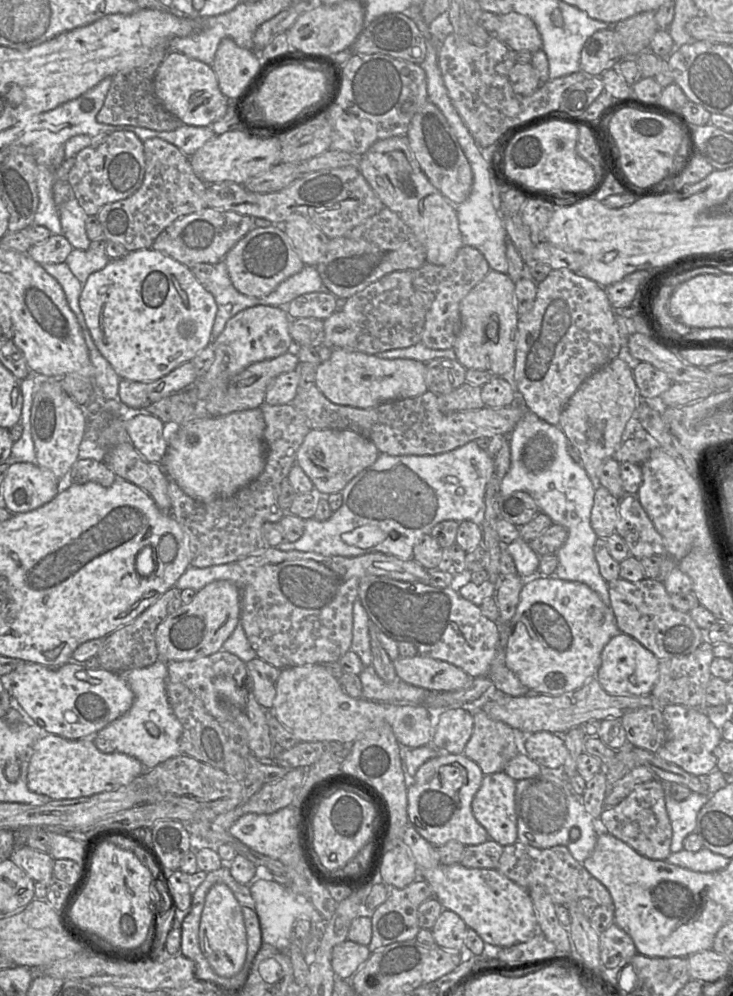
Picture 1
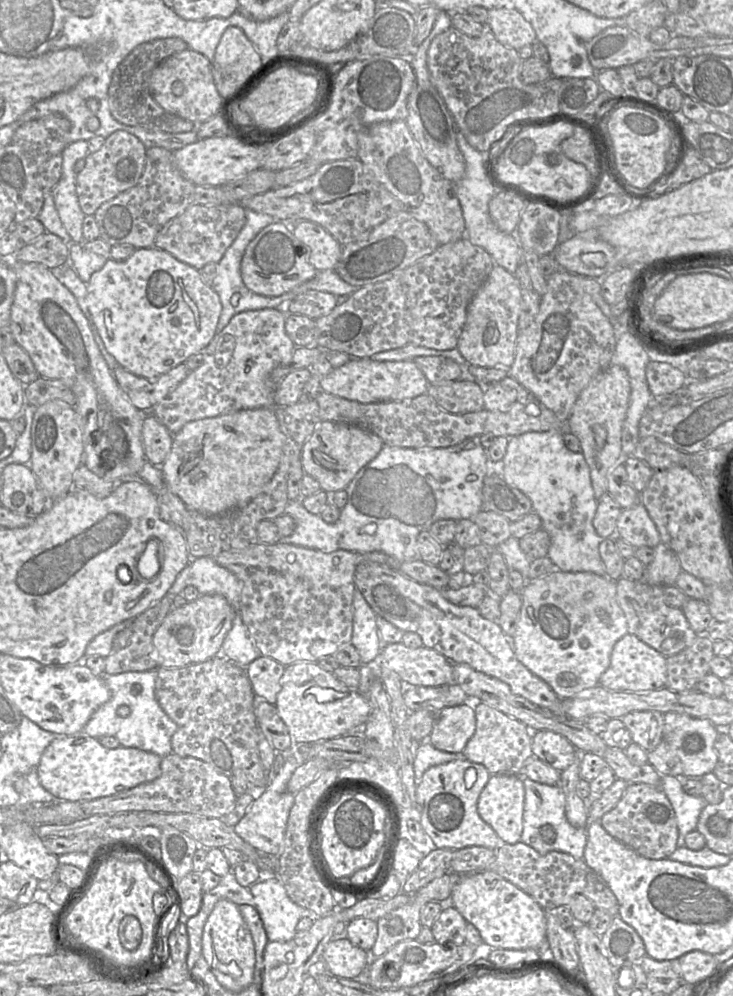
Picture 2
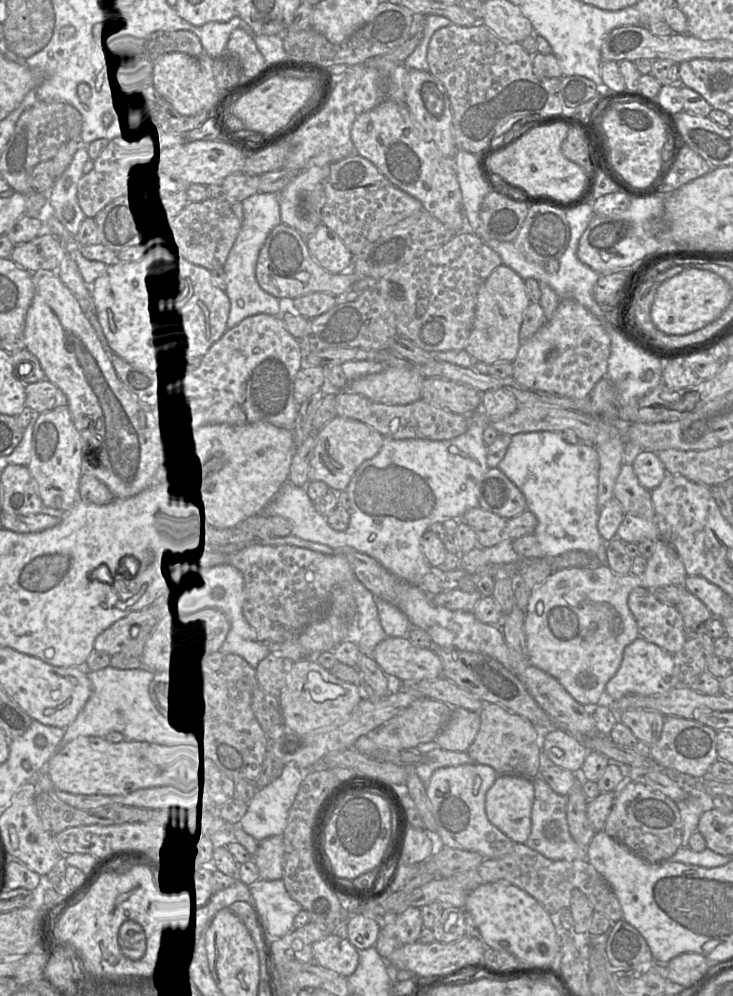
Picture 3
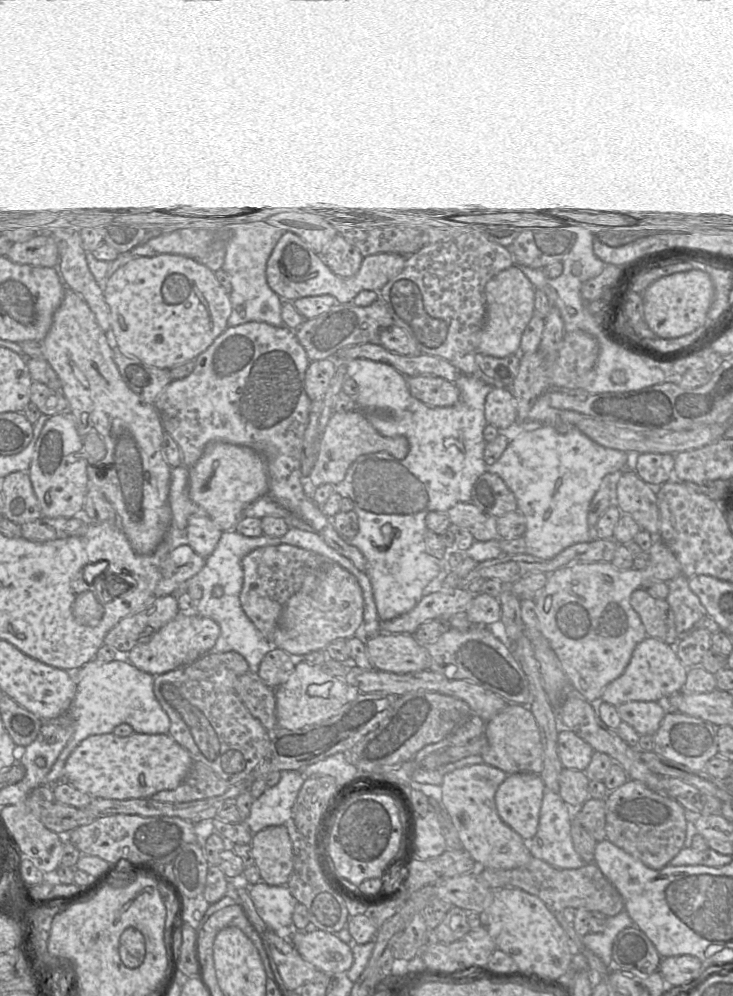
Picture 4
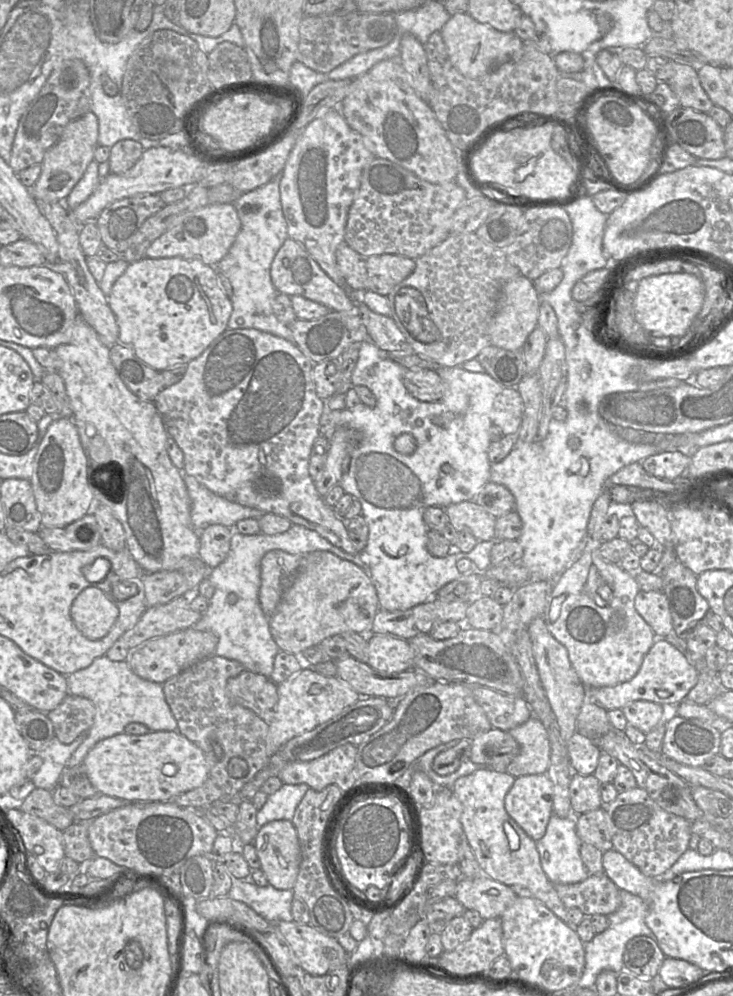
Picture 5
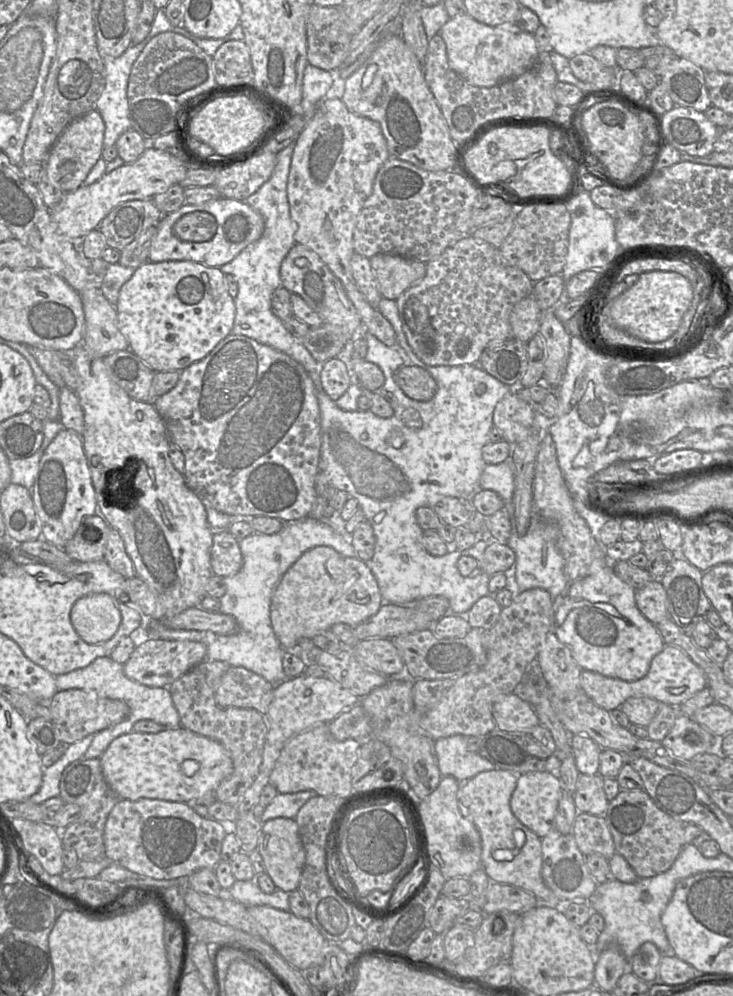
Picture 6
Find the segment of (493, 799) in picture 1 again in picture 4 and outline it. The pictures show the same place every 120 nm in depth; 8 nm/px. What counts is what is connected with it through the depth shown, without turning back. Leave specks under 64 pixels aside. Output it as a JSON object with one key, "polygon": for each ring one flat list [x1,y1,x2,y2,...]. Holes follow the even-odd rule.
{"polygon":[[517,773,507,775,495,793,500,818,526,841,536,835,545,790,539,774]]}

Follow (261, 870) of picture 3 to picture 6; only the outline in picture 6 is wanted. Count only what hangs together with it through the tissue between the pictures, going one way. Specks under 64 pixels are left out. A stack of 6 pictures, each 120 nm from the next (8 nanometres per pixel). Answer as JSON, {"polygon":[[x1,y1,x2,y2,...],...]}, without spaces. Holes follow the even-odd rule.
{"polygon":[[273,818,263,823,256,850,263,859,265,873,271,878,277,890,290,893,298,888,305,852,294,819]]}

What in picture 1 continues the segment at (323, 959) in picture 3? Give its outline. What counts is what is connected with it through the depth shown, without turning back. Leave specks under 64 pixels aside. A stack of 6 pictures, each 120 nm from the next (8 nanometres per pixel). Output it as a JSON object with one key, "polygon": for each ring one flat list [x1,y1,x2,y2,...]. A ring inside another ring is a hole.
{"polygon":[[347,939,336,945,332,951,332,969,337,978,350,980,370,958,368,946,357,944]]}

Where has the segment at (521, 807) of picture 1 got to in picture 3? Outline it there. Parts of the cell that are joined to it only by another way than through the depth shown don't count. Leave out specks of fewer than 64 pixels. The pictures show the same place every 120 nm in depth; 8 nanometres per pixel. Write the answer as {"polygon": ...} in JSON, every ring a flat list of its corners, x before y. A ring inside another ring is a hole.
{"polygon":[[540,776,531,780,535,797,531,812,531,833,525,844,551,860,585,860,587,848,579,846,569,832,567,797,556,793]]}

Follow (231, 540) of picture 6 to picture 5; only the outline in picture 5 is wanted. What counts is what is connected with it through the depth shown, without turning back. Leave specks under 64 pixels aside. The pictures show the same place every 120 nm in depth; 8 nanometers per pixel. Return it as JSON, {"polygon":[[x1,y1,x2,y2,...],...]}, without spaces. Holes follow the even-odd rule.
{"polygon":[[219,524,209,525,199,532,198,557,213,569,221,564,230,550,233,529]]}

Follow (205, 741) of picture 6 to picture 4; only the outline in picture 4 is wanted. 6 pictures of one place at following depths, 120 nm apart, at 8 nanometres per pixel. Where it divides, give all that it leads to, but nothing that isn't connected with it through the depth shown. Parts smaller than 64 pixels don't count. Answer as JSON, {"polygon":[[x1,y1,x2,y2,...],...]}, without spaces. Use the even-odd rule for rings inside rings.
{"polygon":[[113,733,91,735,83,740,71,753,64,766,64,779,70,783,74,788,89,795,91,798,103,798,103,799,116,799,116,800,129,800,129,799,141,799,151,798,154,794,176,789,189,773,194,761,190,754,182,746,180,746,169,734,157,734,148,735,133,733,128,737,118,737]]}

